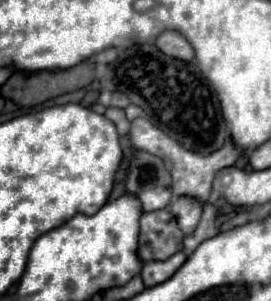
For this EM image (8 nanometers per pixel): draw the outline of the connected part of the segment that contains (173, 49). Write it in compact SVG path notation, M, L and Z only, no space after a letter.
M162 31L156 39L156 45L160 51L164 51L170 57L182 59L182 61L190 61L194 57L194 49L192 45L186 41L184 35L180 35L178 31Z

